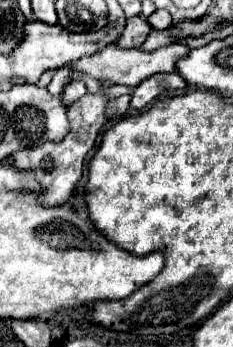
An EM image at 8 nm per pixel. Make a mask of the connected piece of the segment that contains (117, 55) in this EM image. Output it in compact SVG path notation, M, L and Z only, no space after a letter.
M174 43L174 45L168 45L168 47L160 47L152 53L144 53L140 49L120 49L116 45L108 45L104 47L100 53L92 55L92 57L82 57L74 63L70 63L70 71L78 71L78 73L84 73L84 75L90 75L98 81L110 81L110 83L116 83L116 85L128 85L128 87L136 87L140 85L140 81L156 75L156 73L174 73L176 71L176 61L180 57L186 57L188 55L188 47L182 45L182 43Z

